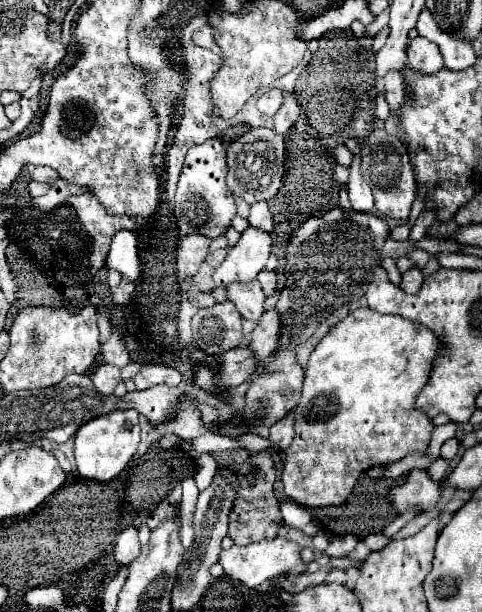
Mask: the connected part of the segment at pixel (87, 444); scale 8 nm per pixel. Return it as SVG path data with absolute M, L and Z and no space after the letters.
M134 409L114 411L110 415L96 417L96 419L88 421L86 425L82 425L82 429L78 429L76 441L74 441L78 473L84 479L92 479L92 481L100 481L100 483L116 477L138 449L138 443L140 443L140 427L138 425L140 425L140 415Z

